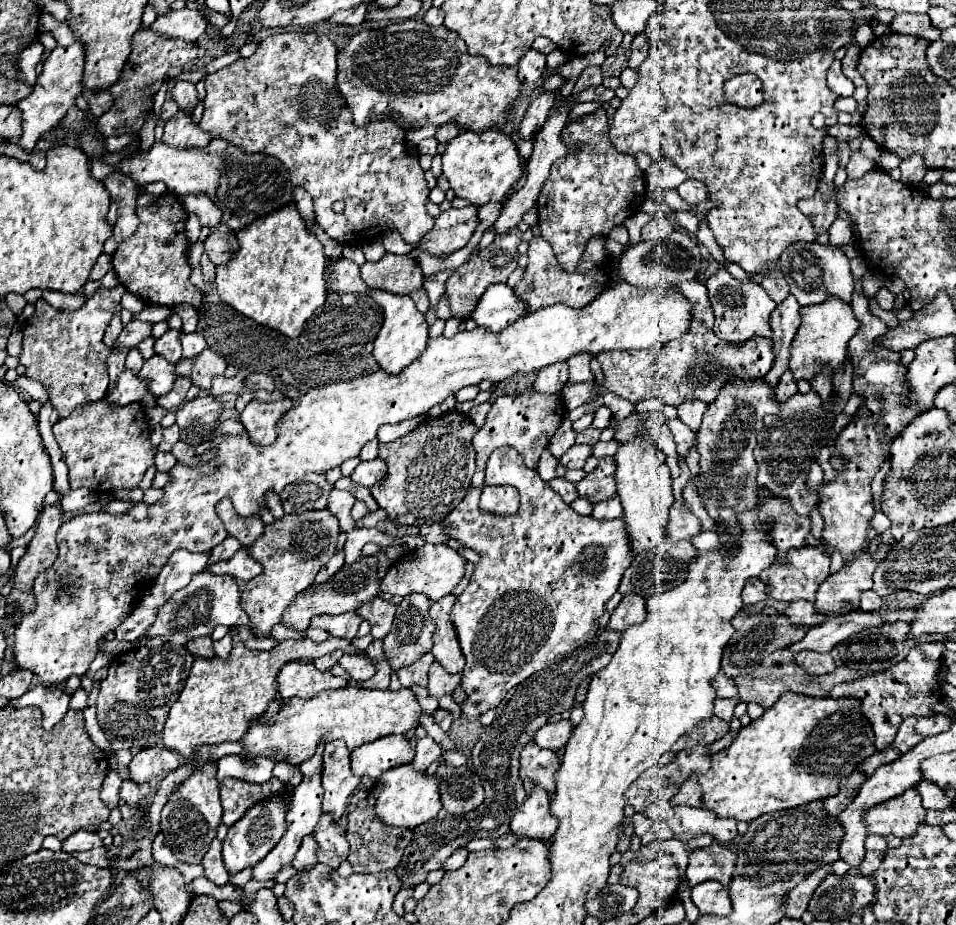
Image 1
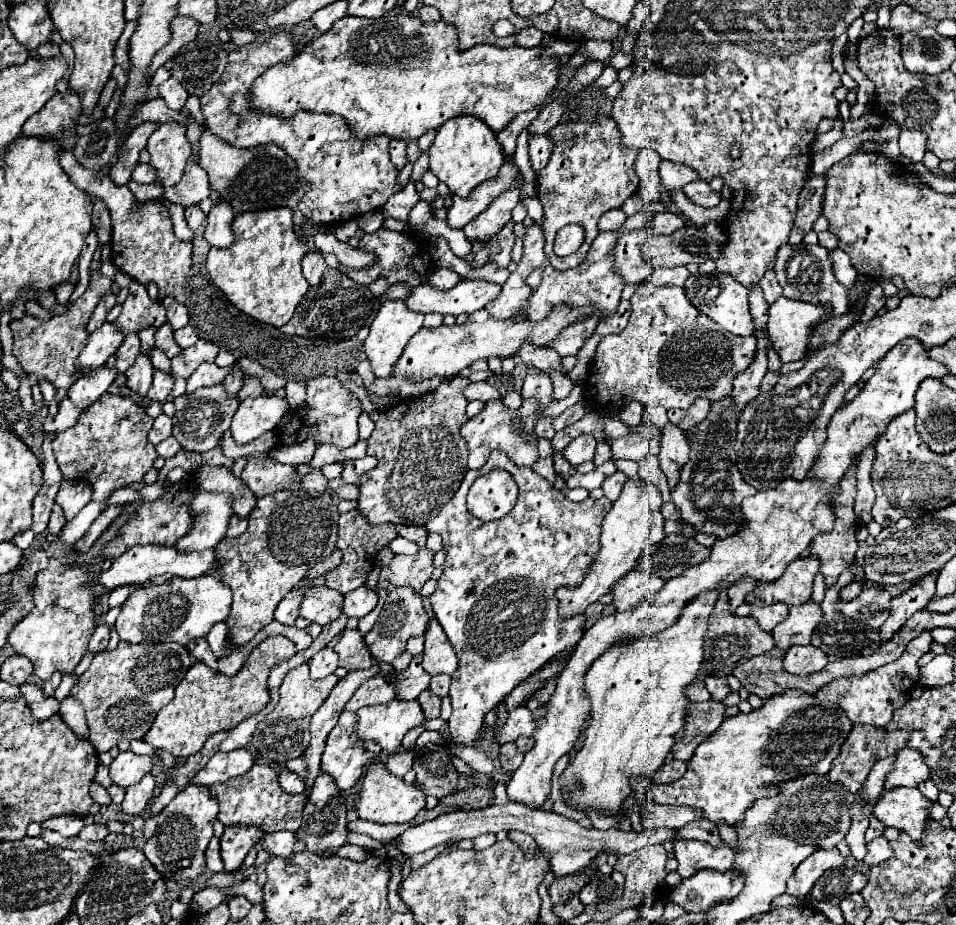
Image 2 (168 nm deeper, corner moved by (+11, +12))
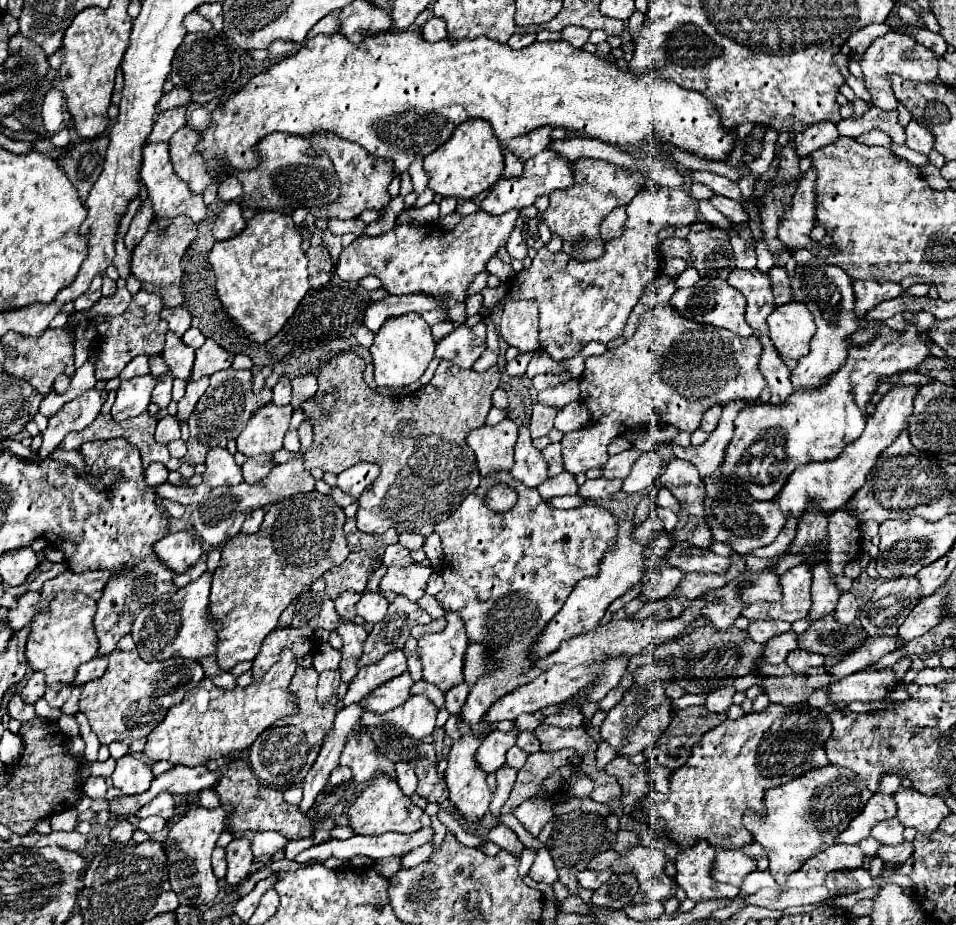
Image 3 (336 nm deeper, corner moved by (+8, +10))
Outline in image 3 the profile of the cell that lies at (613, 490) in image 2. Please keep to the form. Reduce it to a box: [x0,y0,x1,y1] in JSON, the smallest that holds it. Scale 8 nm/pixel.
[622,453,664,495]

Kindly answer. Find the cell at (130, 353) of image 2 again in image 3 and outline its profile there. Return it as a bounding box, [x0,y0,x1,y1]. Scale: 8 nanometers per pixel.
[120,355,148,379]

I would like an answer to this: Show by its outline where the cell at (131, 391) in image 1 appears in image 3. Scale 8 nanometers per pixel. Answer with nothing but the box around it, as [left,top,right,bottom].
[38,389,106,461]

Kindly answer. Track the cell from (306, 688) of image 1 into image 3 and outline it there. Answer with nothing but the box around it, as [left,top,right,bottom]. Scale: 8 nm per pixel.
[248,667,336,791]

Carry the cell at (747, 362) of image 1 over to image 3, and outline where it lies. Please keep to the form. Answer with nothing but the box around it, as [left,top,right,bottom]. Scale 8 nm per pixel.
[562,305,766,473]

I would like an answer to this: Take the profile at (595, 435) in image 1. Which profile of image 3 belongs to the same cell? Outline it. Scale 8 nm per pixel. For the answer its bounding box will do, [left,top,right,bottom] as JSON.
[542,443,564,477]

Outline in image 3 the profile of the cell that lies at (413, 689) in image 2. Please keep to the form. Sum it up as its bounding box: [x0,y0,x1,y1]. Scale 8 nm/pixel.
[358,673,412,713]

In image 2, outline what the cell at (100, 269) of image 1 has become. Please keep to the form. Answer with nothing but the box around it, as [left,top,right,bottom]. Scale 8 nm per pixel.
[53,283,75,305]

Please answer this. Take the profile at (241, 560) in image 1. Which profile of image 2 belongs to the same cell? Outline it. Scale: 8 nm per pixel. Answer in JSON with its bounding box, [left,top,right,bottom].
[97,545,217,589]

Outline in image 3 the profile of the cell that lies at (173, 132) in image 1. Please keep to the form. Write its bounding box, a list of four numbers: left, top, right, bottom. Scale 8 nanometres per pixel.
[142,143,206,229]

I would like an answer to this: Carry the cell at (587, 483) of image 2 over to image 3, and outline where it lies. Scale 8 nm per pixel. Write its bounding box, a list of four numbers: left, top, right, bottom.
[578,477,622,503]

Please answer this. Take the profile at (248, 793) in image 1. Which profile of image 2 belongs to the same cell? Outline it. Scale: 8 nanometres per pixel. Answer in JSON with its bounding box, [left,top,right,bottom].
[217,763,305,831]

